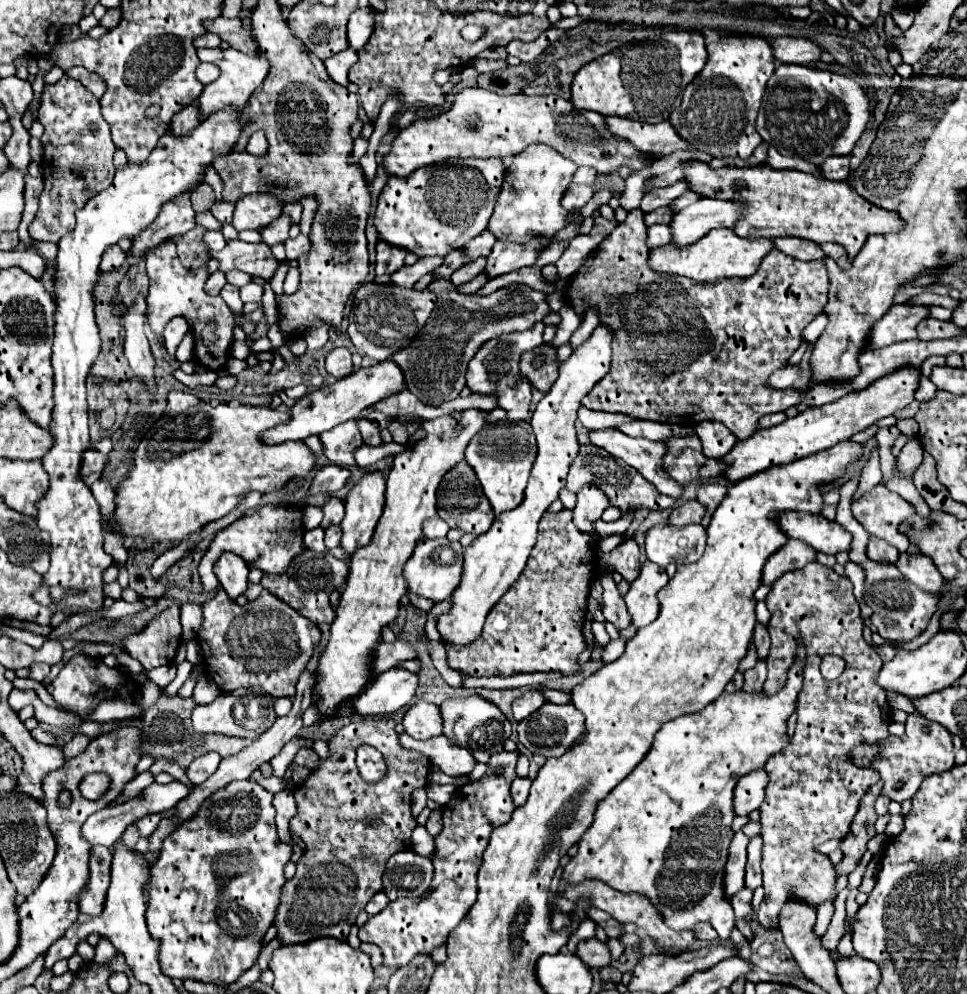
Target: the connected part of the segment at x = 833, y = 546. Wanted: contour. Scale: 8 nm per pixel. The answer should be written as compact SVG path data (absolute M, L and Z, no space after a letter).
M783 512L779 516L779 526L787 532L789 538L797 538L813 546L823 554L851 552L851 534L823 516L811 516L803 512Z

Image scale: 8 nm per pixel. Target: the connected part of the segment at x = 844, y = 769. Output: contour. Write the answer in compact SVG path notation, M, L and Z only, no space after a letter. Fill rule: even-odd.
M819 562L807 564L803 570L787 572L787 576L781 576L771 592L765 598L767 608L771 610L771 622L769 622L769 636L771 636L771 652L767 658L767 680L763 686L766 695L777 693L786 683L787 670L797 658L797 644L805 644L805 668L803 668L803 688L797 698L797 728L789 744L773 754L765 770L769 774L769 786L765 800L761 804L761 824L763 824L763 888L765 898L759 908L757 922L765 930L779 930L779 912L785 904L789 892L797 894L801 900L807 900L807 904L813 904L815 908L833 896L835 892L835 870L827 856L815 852L817 844L827 842L837 836L845 836L849 832L849 826L857 814L859 802L867 788L871 788L879 774L871 768L855 768L851 760L847 760L847 752L855 744L877 744L879 738L887 738L887 726L891 722L889 710L885 704L885 690L877 684L879 668L883 666L879 654L863 640L863 618L859 614L859 604L853 596L853 584L849 578L841 578L835 574L835 570L829 570L821 566ZM823 654L839 654L845 660L845 672L829 682L819 672L819 662Z

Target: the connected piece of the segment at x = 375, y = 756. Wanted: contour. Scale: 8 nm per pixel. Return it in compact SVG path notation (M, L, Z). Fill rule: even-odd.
M363 746L357 752L357 768L367 782L375 782L381 780L385 774L385 760L375 748Z

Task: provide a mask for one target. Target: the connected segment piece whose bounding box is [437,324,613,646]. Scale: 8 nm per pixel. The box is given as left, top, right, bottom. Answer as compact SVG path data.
M599 324L593 330L593 334L583 344L579 344L567 360L561 362L557 382L537 404L531 418L531 428L537 438L539 452L525 490L525 500L519 508L505 514L497 514L493 526L485 534L477 536L471 546L465 548L465 566L463 566L461 582L451 594L451 608L445 614L437 616L437 630L445 644L467 646L473 640L477 640L481 636L483 622L489 610L497 604L497 600L507 592L507 588L511 588L511 584L523 572L531 548L537 542L539 520L545 514L545 510L551 506L551 502L557 500L559 490L565 486L567 470L575 460L575 456L579 454L579 442L575 430L577 410L581 406L583 396L587 396L591 388L609 372L611 342L613 342L613 330L607 324Z

